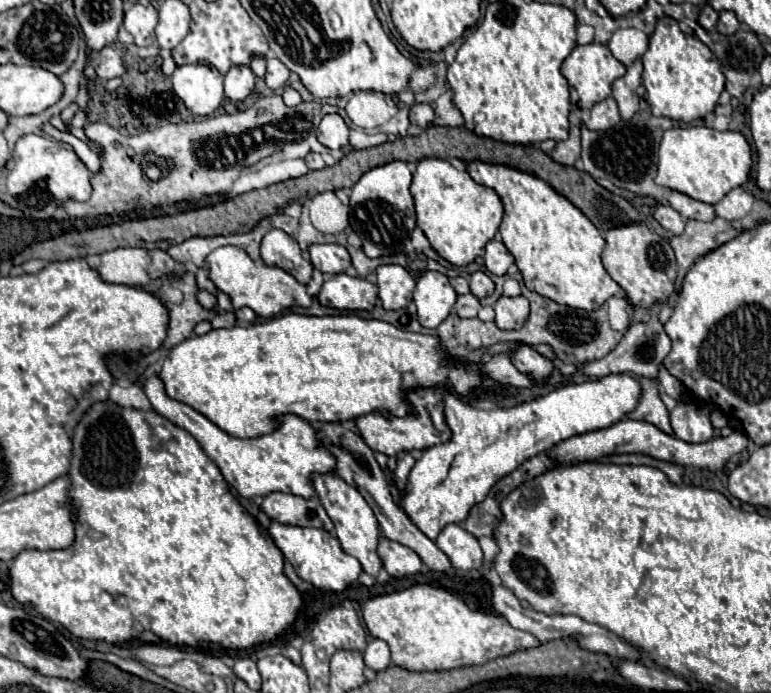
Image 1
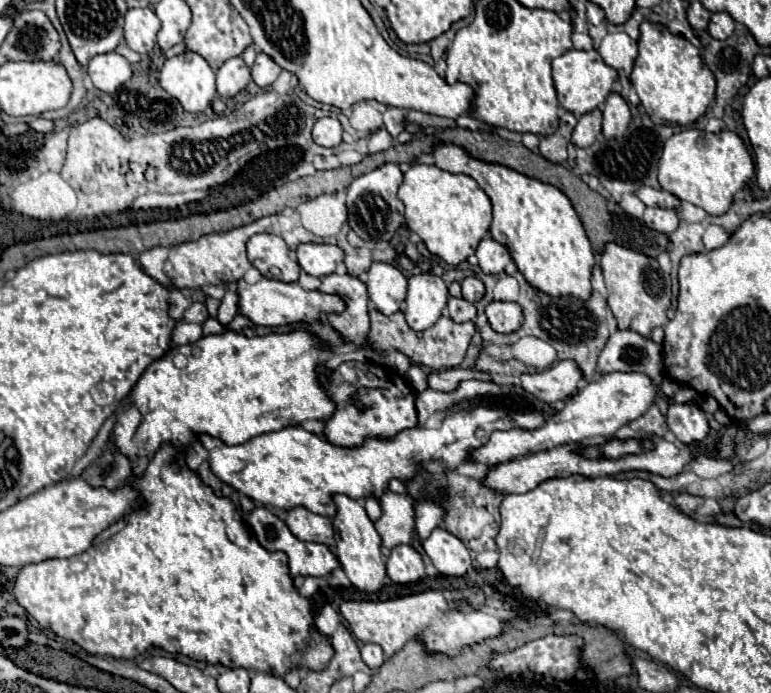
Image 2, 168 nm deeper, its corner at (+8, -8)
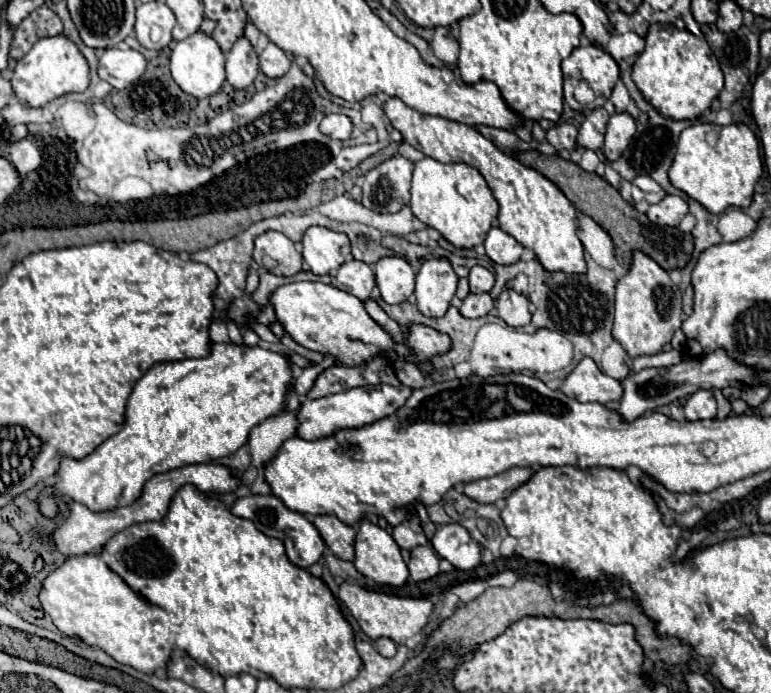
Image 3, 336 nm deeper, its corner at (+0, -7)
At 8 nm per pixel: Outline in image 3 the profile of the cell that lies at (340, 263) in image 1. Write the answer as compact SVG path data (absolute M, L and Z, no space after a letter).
M311 226L303 236L303 258L313 274L331 274L351 260L349 238L329 228Z

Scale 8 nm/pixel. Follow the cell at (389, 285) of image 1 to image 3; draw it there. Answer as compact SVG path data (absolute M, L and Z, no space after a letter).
M387 256L375 264L375 282L387 304L409 300L415 288L415 272L401 256Z

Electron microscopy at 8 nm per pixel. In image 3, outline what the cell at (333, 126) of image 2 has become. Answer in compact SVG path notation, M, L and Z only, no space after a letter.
M327 114L321 120L321 132L337 140L347 140L351 136L351 128L353 124L345 114Z

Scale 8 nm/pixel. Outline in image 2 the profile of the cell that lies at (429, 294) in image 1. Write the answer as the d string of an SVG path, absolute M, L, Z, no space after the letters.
M421 273L409 279L407 299L405 299L405 319L415 331L429 329L441 317L447 305L447 285L441 277Z

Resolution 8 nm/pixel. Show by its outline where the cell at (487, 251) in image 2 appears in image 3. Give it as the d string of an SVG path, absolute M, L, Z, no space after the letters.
M493 226L485 238L485 250L495 264L515 264L525 248L511 234Z

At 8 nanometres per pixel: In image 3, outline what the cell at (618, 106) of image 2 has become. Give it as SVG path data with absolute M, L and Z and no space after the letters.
M627 112L613 114L609 118L607 132L605 132L605 146L603 146L605 158L609 162L615 162L627 148L633 134L635 134L635 120Z

